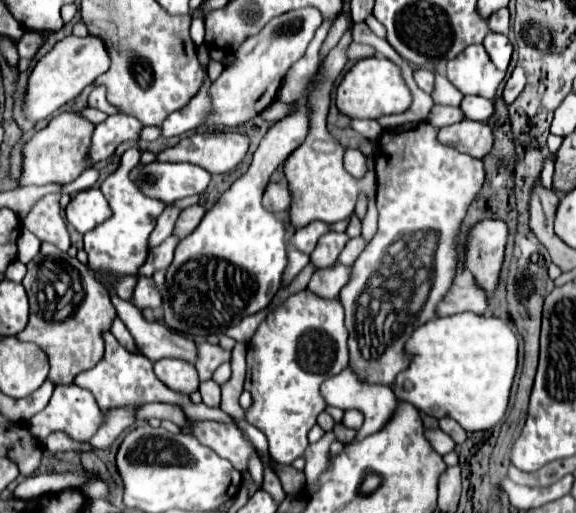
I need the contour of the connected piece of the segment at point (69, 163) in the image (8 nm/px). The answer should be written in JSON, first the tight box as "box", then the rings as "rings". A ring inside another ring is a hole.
{"box":[18,112,92,186],"rings":[[[60,112],[50,120],[46,128],[36,132],[22,146],[22,174],[18,186],[44,186],[44,184],[68,184],[78,178],[82,168],[82,156],[90,146],[92,124],[80,118],[76,112]]]}

